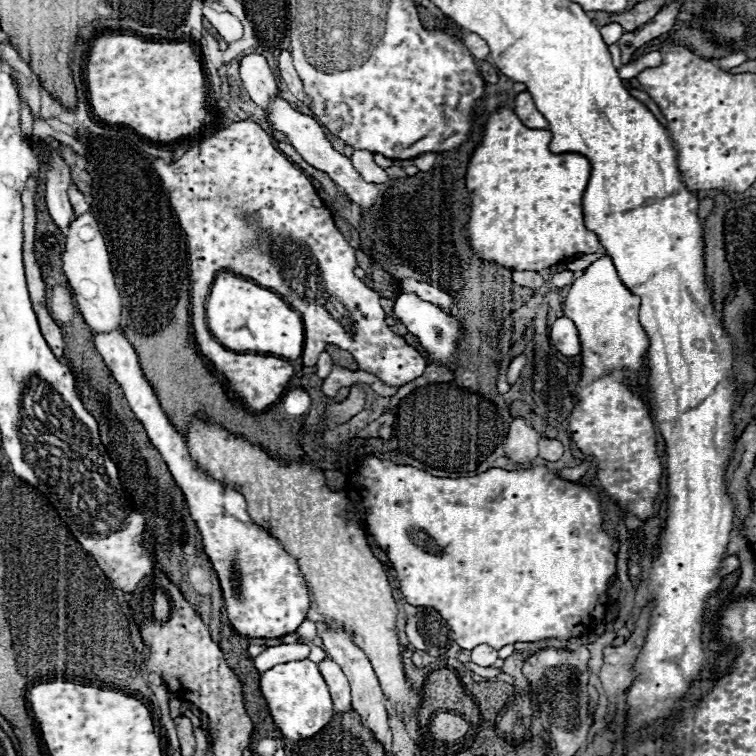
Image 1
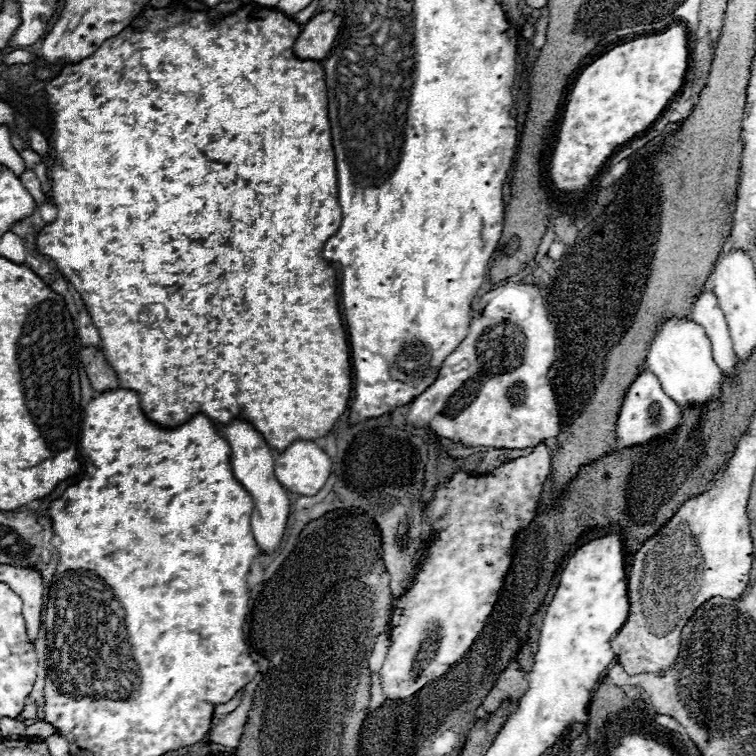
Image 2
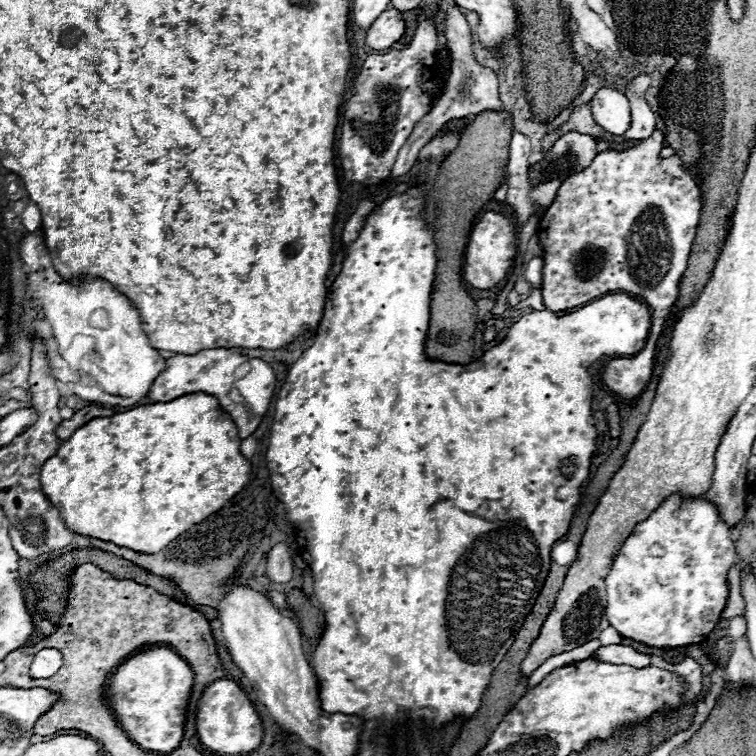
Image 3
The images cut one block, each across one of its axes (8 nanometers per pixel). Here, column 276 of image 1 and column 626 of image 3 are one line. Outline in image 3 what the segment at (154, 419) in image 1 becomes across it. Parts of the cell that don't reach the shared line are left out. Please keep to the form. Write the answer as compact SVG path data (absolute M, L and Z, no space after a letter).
M678 494L670 496L648 520L634 526L630 538L626 538L622 550L614 558L610 574L606 578L606 618L624 638L656 646L676 648L698 644L706 640L706 634L714 630L728 598L728 570L736 562L736 550L732 530L720 520L714 504L704 498L692 498L682 502Z

